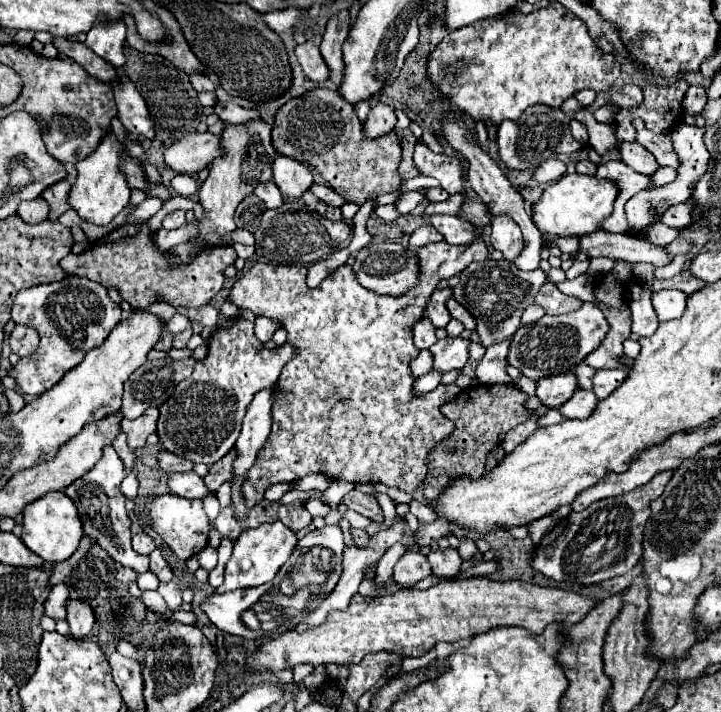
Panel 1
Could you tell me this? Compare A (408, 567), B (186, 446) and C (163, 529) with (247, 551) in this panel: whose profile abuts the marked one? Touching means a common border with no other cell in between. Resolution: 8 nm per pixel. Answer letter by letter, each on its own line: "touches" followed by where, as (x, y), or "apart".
A: apart
B: apart
C: apart

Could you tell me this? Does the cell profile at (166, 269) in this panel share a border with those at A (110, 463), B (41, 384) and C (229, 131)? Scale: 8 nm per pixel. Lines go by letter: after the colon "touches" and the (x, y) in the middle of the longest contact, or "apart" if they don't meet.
A: apart
B: touches (89, 278)
C: touches (216, 244)

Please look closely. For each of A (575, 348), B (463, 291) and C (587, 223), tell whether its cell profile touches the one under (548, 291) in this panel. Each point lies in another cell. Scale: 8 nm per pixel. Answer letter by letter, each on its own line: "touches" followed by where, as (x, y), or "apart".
A: touches (565, 313)
B: touches (539, 290)
C: apart

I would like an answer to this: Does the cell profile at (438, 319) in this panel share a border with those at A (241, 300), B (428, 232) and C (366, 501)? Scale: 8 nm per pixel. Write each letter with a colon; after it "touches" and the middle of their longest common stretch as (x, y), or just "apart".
A: touches (428, 301)
B: apart
C: apart

